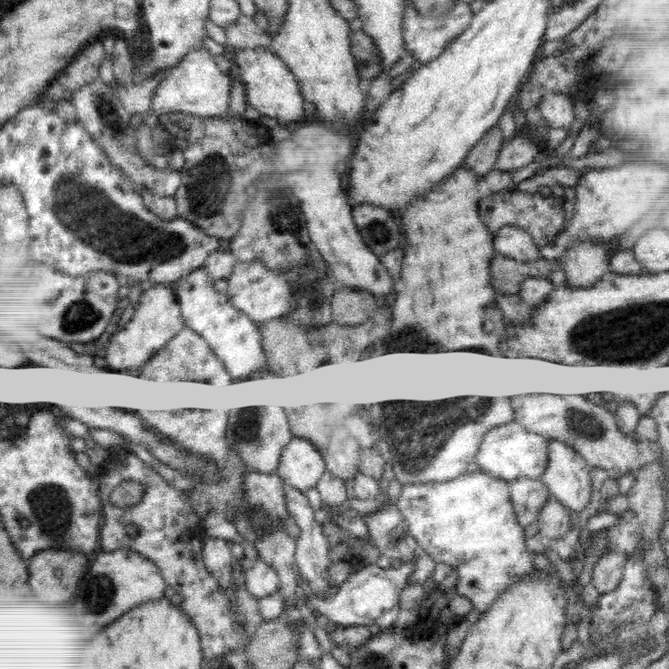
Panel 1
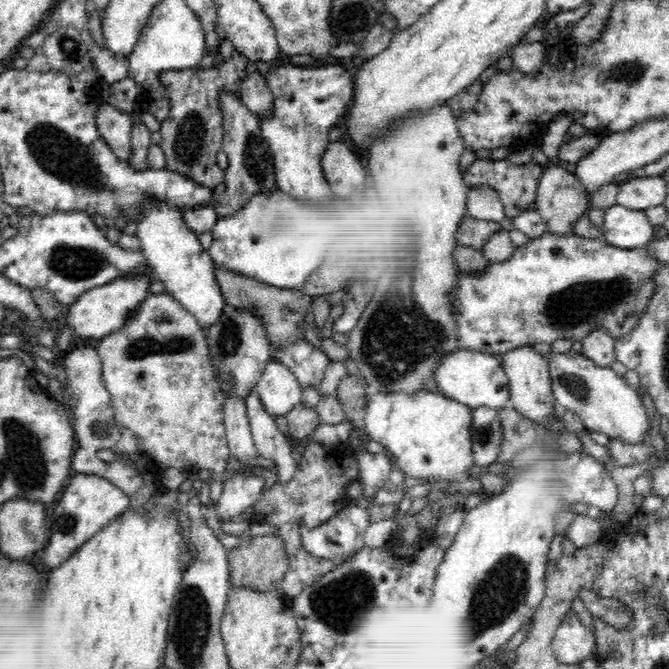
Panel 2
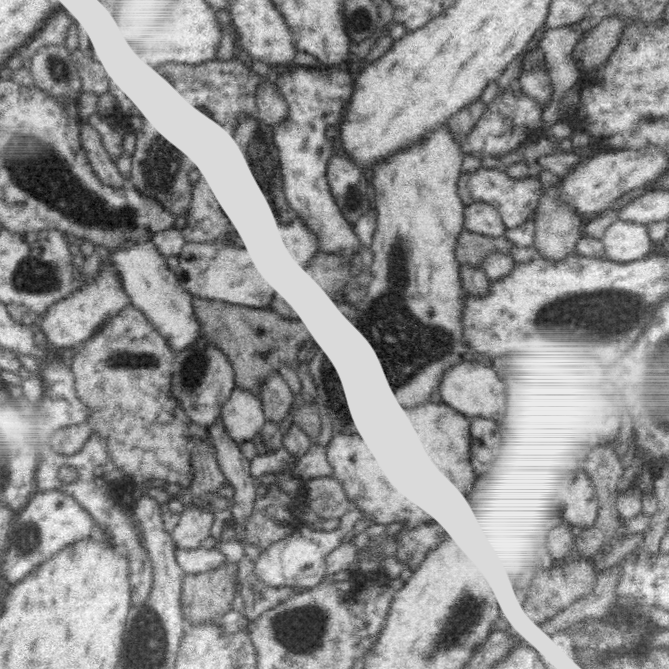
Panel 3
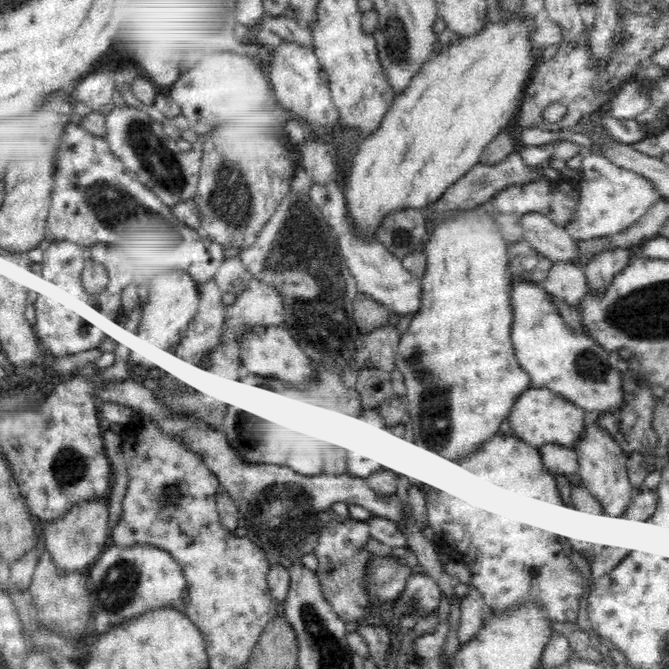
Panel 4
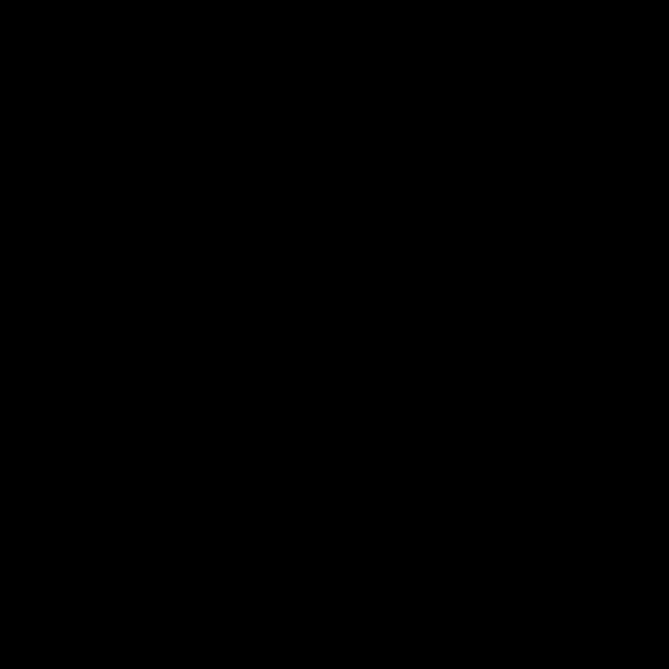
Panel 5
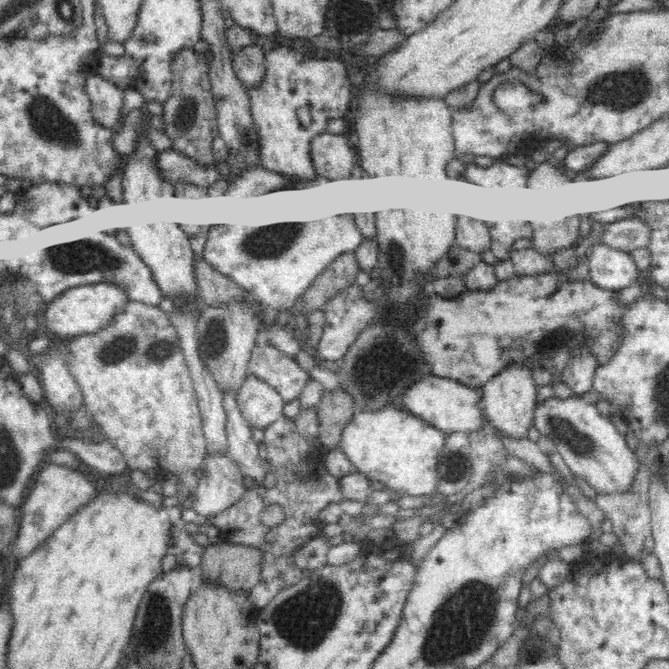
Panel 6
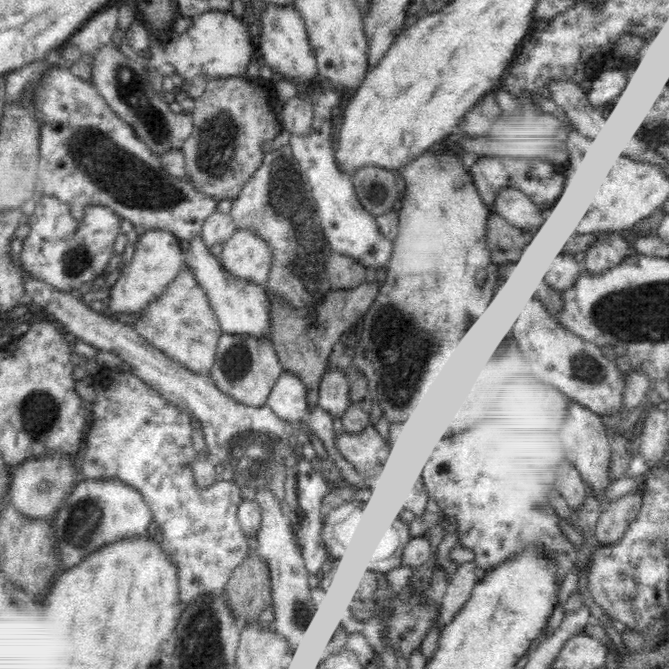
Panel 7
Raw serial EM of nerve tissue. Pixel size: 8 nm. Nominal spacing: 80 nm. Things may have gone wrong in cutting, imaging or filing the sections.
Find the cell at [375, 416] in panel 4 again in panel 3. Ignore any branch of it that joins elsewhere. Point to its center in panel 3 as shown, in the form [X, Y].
[277, 400]

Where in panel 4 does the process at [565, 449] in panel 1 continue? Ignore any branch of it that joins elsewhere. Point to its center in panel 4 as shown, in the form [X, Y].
[604, 465]

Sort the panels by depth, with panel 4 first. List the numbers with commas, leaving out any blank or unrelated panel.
4, 7, 1, 3, 2, 6

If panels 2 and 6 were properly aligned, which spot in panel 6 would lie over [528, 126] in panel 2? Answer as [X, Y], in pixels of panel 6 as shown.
[522, 135]

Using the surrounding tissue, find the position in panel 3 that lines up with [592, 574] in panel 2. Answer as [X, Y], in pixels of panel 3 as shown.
[569, 591]

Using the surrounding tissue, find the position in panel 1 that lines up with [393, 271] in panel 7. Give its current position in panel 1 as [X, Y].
[401, 310]

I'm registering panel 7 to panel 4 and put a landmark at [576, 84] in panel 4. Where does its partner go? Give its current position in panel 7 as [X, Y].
[562, 61]

